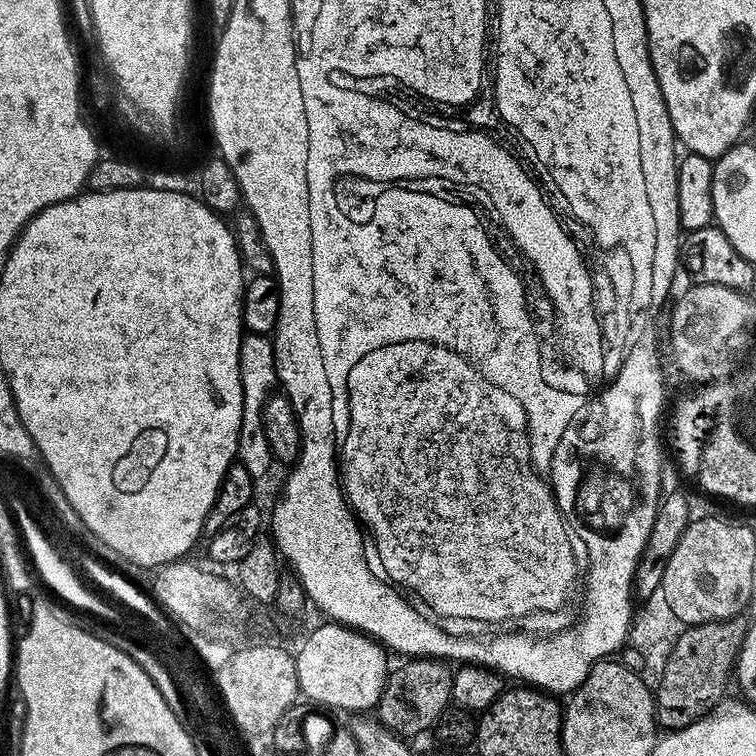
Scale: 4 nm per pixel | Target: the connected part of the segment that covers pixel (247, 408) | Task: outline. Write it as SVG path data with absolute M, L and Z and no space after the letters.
M245 335L240 346L240 377L242 378L242 426L238 430L238 446L236 460L250 470L254 478L261 478L268 472L268 467L274 464L270 446L267 445L263 433L263 406L274 392L278 384L276 371L276 346L267 335Z

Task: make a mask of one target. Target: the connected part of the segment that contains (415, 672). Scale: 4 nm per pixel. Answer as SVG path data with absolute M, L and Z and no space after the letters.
M430 656L408 658L391 669L385 682L380 703L374 712L381 724L401 738L416 736L433 727L452 704L453 669L445 661Z

